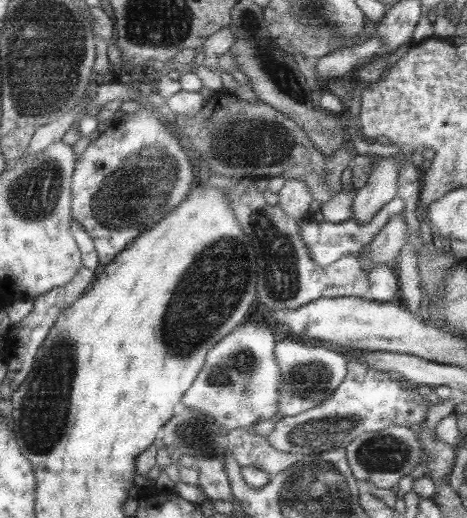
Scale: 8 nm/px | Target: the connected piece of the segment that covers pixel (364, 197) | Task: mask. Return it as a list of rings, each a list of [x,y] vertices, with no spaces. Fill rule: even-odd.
[[[381,157],[372,168],[366,183],[355,190],[351,204],[351,219],[365,225],[389,200],[397,189],[396,163],[392,157]]]

